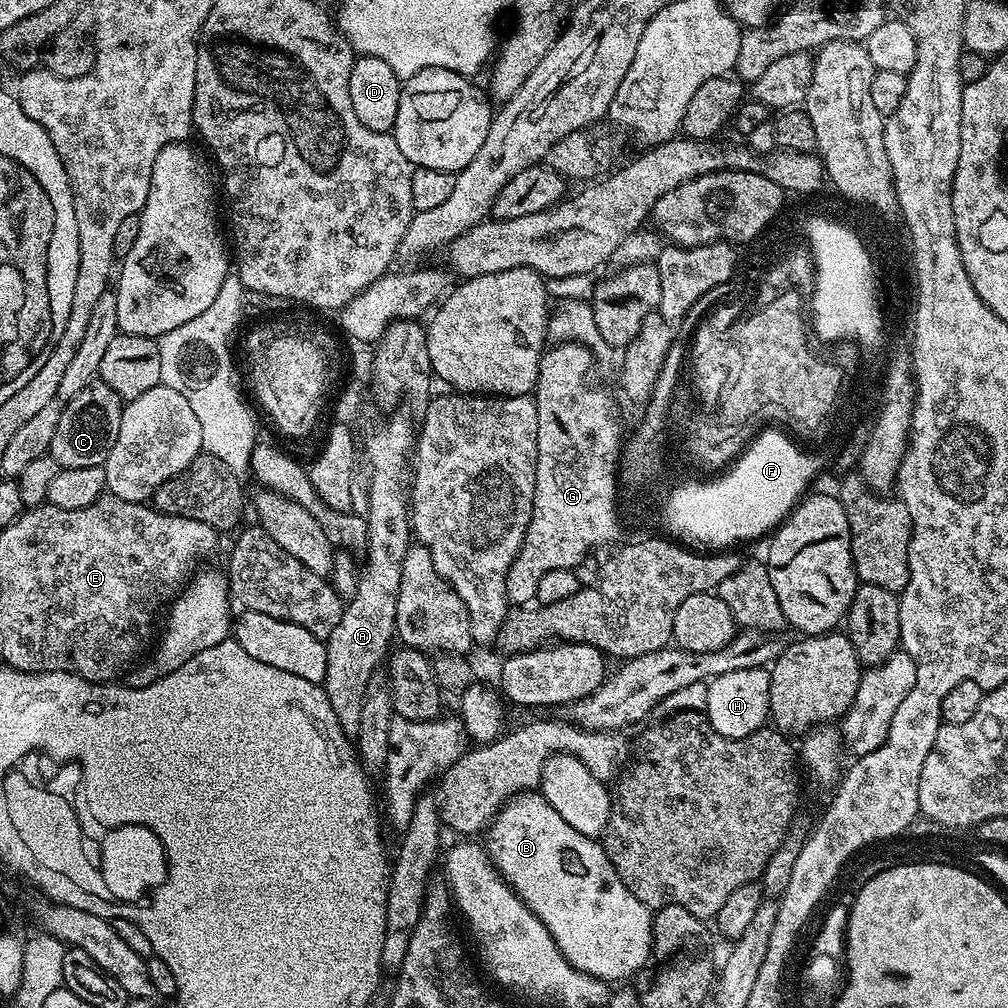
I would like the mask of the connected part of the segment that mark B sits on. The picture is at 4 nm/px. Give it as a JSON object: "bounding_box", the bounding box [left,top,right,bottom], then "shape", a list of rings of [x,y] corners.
{"bounding_box":[486,791,654,982],"shape":[[[539,791],[520,792],[516,796],[510,797],[500,807],[500,811],[492,817],[492,822],[486,829],[487,836],[488,856],[494,867],[500,872],[500,877],[514,889],[520,901],[542,922],[542,926],[546,926],[546,930],[550,930],[550,938],[554,938],[558,950],[562,950],[562,954],[566,958],[566,962],[570,962],[570,966],[574,966],[578,971],[590,974],[605,982],[613,982],[612,980],[624,982],[627,981],[624,980],[627,976],[634,975],[633,977],[635,977],[649,963],[650,957],[648,955],[654,952],[652,942],[653,909],[648,908],[642,902],[638,902],[638,898],[634,898],[634,894],[630,894],[630,890],[626,890],[626,882],[622,882],[622,878],[618,878],[618,870],[614,870],[610,858],[604,853],[603,843],[599,839],[586,834],[578,834],[578,830],[574,830],[574,826],[570,826],[570,822],[565,822],[562,814],[558,814],[558,810],[554,810],[554,806],[550,806],[550,802],[546,802],[546,798]]]}

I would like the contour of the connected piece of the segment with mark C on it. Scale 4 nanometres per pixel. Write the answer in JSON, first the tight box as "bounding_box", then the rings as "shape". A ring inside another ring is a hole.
{"bounding_box":[50,378,124,468],"shape":[[[98,378],[93,380],[86,390],[61,407],[58,430],[54,430],[50,454],[61,468],[103,465],[104,459],[110,454],[110,446],[114,446],[114,438],[118,438],[118,426],[122,422],[123,413],[124,404],[120,396]]]}

